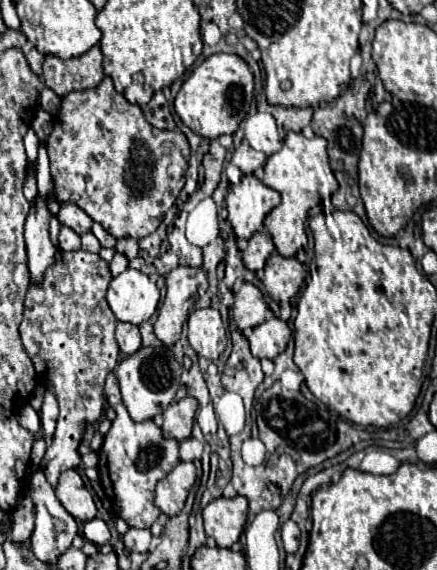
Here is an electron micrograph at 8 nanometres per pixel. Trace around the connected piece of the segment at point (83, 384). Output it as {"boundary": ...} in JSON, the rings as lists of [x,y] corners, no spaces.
{"boundary":[[[58,251],[54,265],[48,267],[40,285],[30,285],[24,301],[24,319],[20,325],[22,343],[34,361],[42,381],[52,385],[60,403],[56,433],[40,463],[46,479],[56,487],[58,475],[70,467],[82,465],[78,447],[86,425],[98,423],[106,409],[104,381],[118,365],[118,343],[114,339],[116,317],[106,303],[106,289],[112,281],[108,263],[98,253]]]}

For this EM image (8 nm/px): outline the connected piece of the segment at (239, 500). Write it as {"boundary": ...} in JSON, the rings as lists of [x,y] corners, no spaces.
{"boundary":[[[238,495],[232,499],[218,497],[210,501],[202,515],[204,515],[204,529],[206,535],[214,537],[218,547],[232,547],[246,525],[248,513],[248,499]]]}

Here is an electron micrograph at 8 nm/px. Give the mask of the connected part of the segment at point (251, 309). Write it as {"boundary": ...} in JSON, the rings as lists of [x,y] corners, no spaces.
{"boundary":[[[244,283],[236,293],[234,293],[234,323],[240,329],[246,327],[256,327],[266,321],[266,301],[260,293],[260,289],[254,283]]]}

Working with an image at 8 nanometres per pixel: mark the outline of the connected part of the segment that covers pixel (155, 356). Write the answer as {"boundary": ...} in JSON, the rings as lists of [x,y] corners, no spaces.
{"boundary":[[[142,347],[134,355],[126,357],[118,365],[116,377],[120,383],[122,403],[128,409],[130,417],[136,423],[142,423],[160,415],[176,397],[176,391],[180,385],[180,373],[182,373],[182,367],[168,347],[146,347],[146,349]]]}

